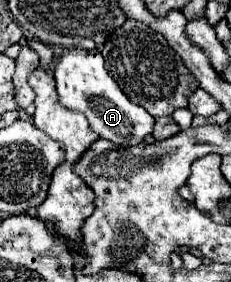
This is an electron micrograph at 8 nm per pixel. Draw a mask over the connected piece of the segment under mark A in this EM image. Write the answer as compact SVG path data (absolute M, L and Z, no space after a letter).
M67 50L59 58L55 68L55 82L59 100L63 106L71 110L79 110L85 114L91 130L95 130L101 138L115 142L117 146L135 146L141 144L155 126L155 118L143 110L141 106L133 104L117 86L117 82L105 70L105 62L99 50Z

